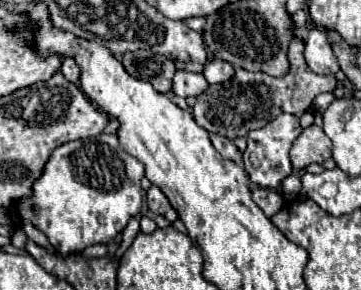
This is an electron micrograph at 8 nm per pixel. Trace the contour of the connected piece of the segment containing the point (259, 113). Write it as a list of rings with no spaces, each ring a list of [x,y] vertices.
[[[301,38],[291,40],[289,60],[291,60],[289,74],[279,76],[279,78],[273,78],[263,72],[247,72],[239,68],[229,82],[209,86],[205,94],[197,96],[197,104],[193,108],[197,124],[203,126],[207,132],[221,134],[229,140],[235,140],[237,136],[245,138],[251,130],[263,128],[265,124],[273,122],[281,112],[303,116],[317,94],[333,92],[335,82],[337,82],[335,76],[319,76],[307,68],[307,62],[303,58]]]

